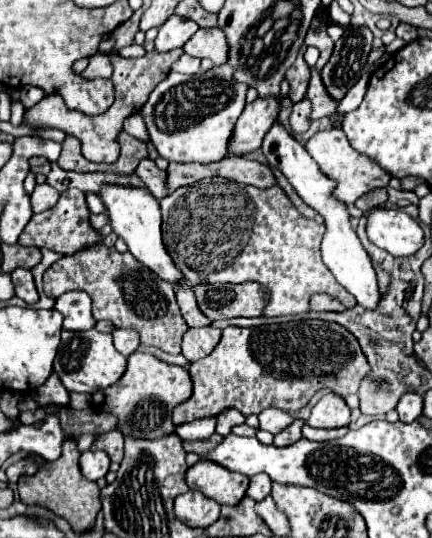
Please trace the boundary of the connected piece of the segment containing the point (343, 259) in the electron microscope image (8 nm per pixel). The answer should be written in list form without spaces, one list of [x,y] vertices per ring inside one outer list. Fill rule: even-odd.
[[[274,123],[272,129],[268,131],[268,135],[264,137],[262,153],[264,153],[270,167],[276,167],[284,173],[284,177],[290,181],[290,185],[300,195],[300,199],[308,207],[312,207],[318,215],[322,215],[324,225],[326,225],[326,233],[324,233],[324,239],[322,239],[322,261],[324,261],[324,265],[330,269],[330,273],[336,277],[336,281],[356,297],[358,305],[362,305],[368,311],[376,309],[378,301],[380,301],[376,273],[374,273],[374,267],[370,263],[370,255],[366,253],[366,249],[362,247],[356,231],[350,225],[350,213],[348,213],[346,205],[336,201],[336,197],[332,195],[332,191],[336,187],[336,181],[328,179],[320,171],[318,163],[308,155],[304,145],[298,143],[292,137],[292,133],[288,133],[280,123]]]

